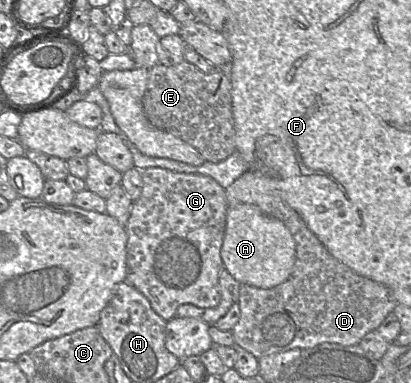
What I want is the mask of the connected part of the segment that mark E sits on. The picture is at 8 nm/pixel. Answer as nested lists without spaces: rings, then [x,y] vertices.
[[[187,61],[174,66],[156,65],[149,69],[142,104],[153,126],[197,149],[205,161],[219,163],[236,150],[231,82],[221,72],[205,74]]]

